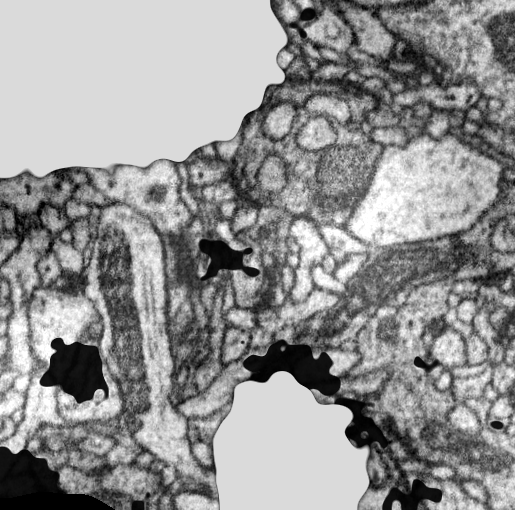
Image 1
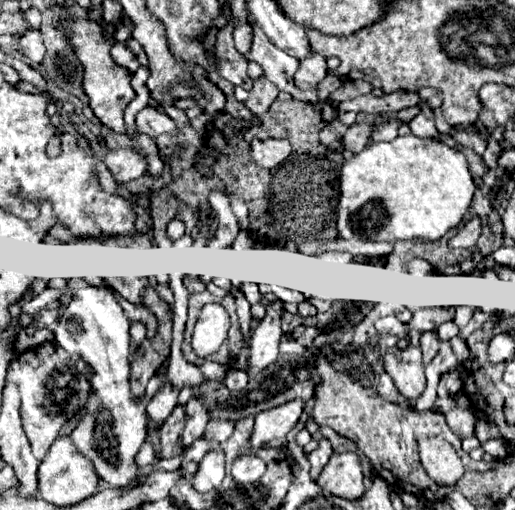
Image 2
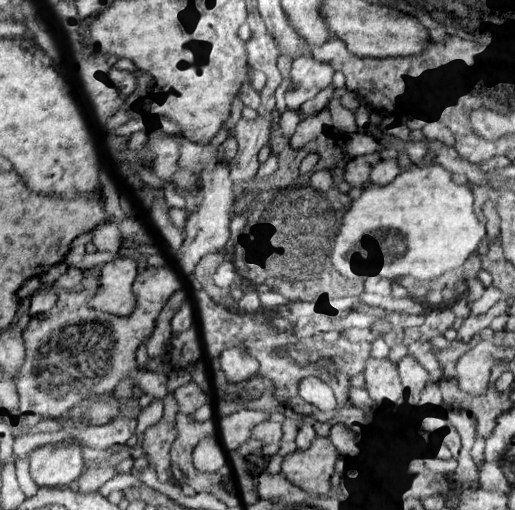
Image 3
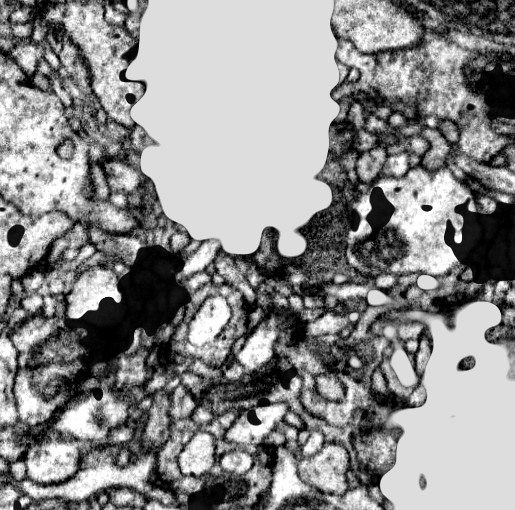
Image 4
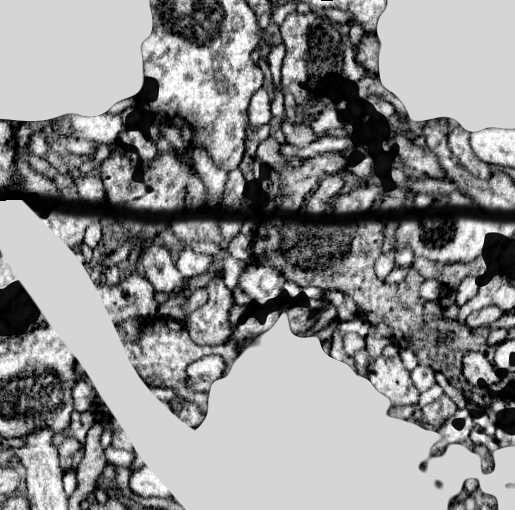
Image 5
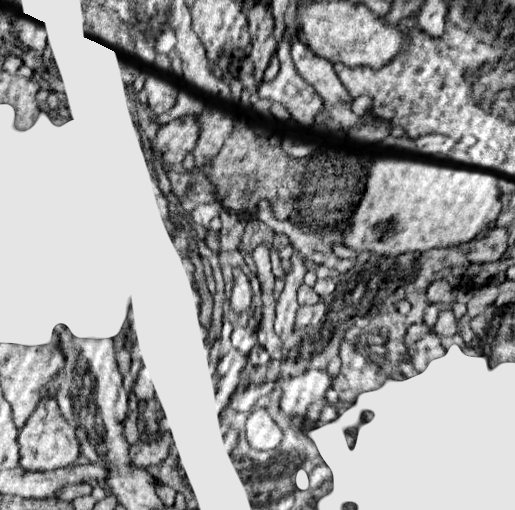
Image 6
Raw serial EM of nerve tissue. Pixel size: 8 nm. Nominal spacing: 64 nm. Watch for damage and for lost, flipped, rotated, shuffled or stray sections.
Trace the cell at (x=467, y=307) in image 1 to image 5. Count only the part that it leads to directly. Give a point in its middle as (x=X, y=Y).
(x=424, y=377)

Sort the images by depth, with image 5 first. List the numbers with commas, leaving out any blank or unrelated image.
5, 3, 4, 2, 6, 1

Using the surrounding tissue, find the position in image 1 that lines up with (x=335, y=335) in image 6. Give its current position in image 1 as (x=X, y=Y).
(x=352, y=318)

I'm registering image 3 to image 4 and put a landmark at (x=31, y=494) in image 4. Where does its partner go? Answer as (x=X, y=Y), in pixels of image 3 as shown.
(x=39, y=491)

